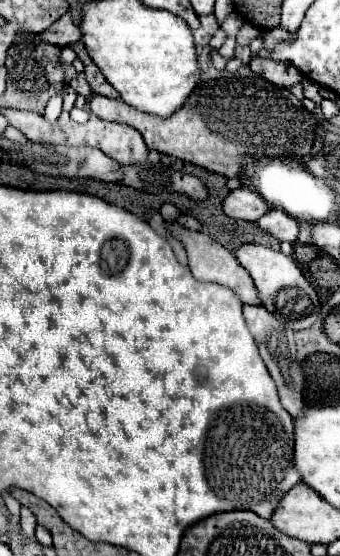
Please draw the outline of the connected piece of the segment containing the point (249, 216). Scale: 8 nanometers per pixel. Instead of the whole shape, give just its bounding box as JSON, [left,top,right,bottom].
[223,186,269,222]

